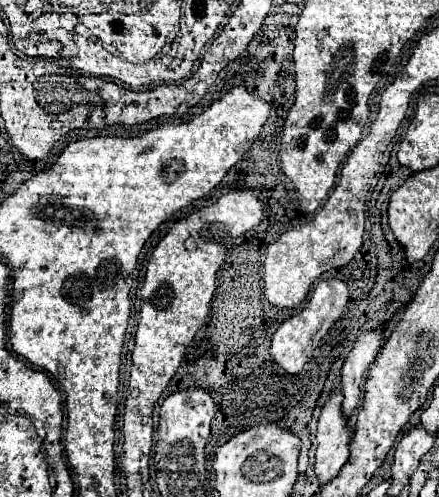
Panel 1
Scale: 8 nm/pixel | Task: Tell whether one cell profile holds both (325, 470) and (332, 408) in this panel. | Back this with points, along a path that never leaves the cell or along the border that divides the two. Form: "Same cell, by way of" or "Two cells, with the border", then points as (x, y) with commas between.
Same cell, by way of (331, 439)

